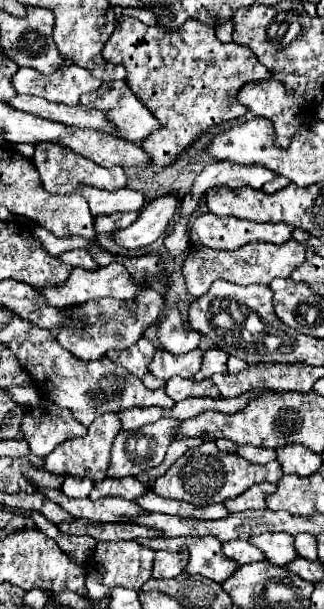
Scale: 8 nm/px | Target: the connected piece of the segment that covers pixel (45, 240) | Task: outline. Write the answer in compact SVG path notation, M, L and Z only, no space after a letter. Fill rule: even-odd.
M33 227L31 233L33 233L33 237L37 237L37 241L41 241L41 247L51 257L59 257L63 251L71 251L71 249L79 249L79 247L89 247L89 241L85 241L83 237L55 237L53 233L49 233L43 227Z

